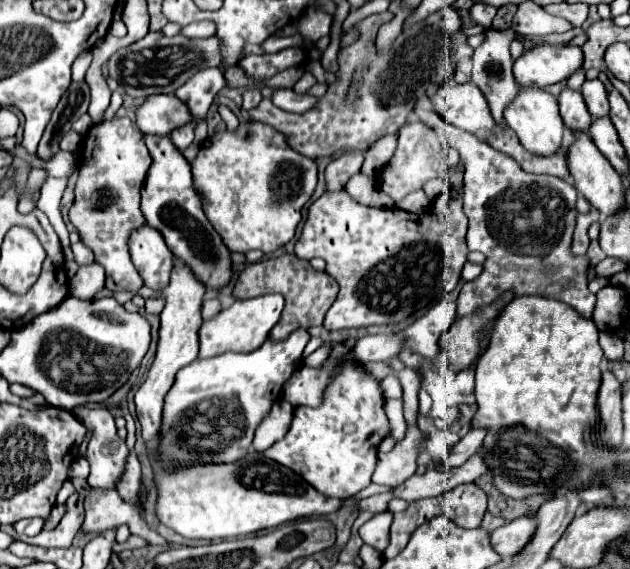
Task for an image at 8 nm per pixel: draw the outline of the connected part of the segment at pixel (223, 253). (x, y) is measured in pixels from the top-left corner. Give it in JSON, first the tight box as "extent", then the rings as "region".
{"extent":[142,135,232,289],"region":[[[144,135],[144,143],[152,157],[152,165],[142,187],[142,213],[146,217],[146,223],[162,233],[170,251],[182,263],[186,263],[208,289],[224,287],[232,275],[230,251],[228,247],[224,247],[222,239],[216,235],[214,227],[202,211],[200,197],[192,187],[190,163],[180,151],[176,151],[170,135]]]}

